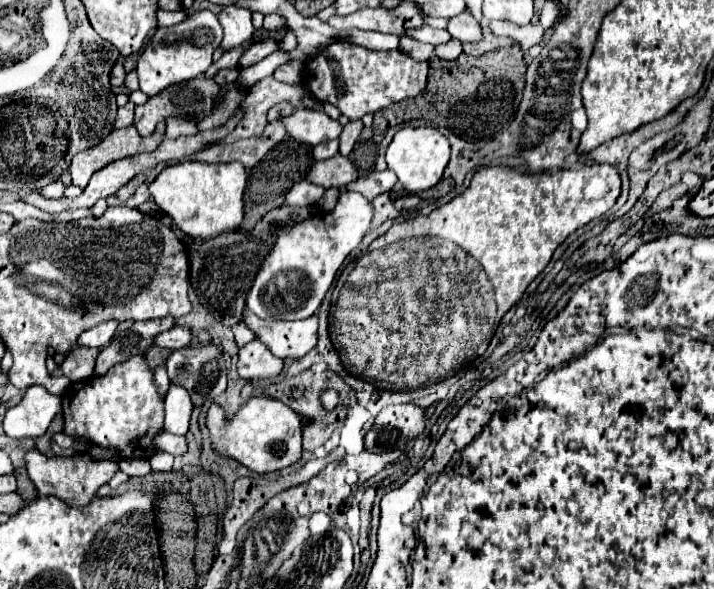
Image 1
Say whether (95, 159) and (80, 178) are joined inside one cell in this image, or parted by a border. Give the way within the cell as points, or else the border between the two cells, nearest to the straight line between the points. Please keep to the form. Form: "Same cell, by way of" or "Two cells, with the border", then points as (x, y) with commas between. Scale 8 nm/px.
Same cell, by way of (87, 169)

